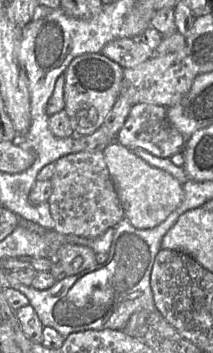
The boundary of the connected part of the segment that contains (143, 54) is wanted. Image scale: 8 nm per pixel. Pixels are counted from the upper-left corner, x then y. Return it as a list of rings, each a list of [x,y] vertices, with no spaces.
[[[125,37],[108,42],[101,54],[125,69],[145,62],[153,56],[153,51],[140,43],[137,38]]]

